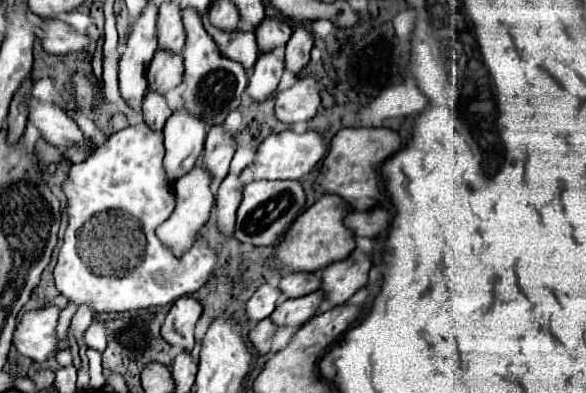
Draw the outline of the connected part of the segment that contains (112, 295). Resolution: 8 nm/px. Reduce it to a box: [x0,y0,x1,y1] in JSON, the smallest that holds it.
[54,122,216,312]

